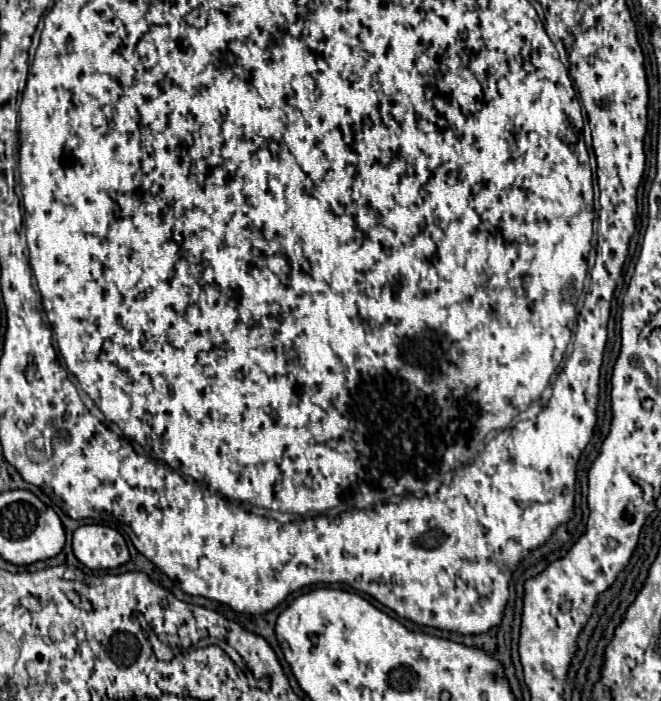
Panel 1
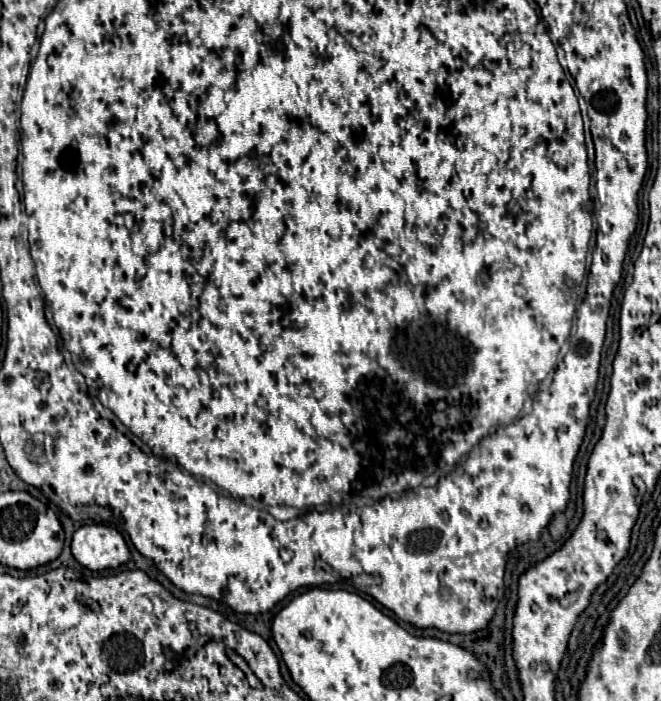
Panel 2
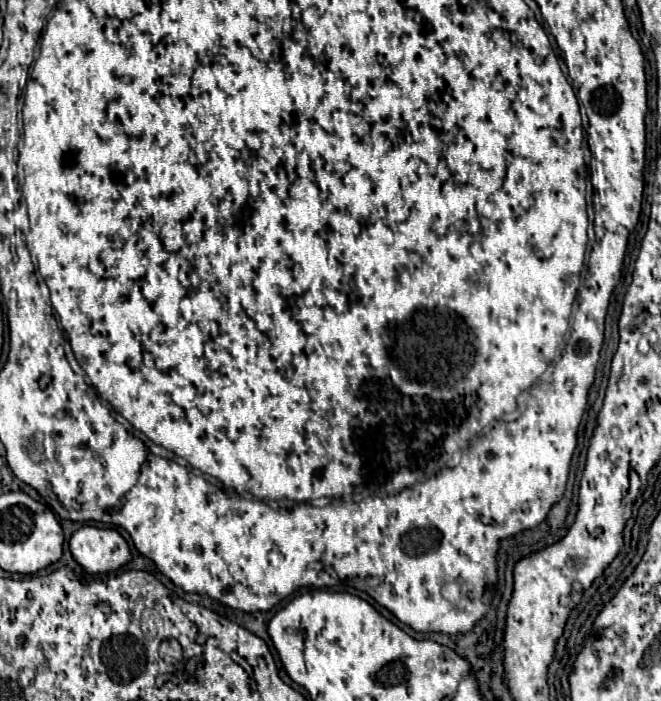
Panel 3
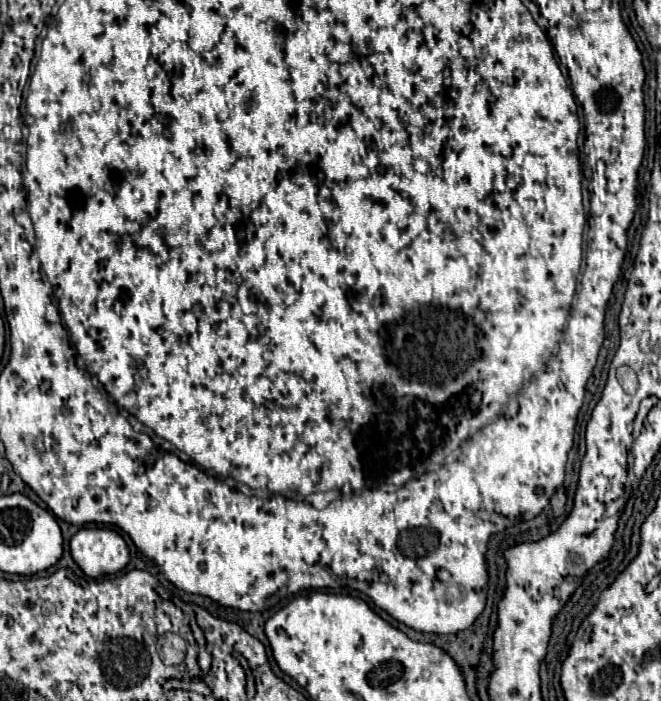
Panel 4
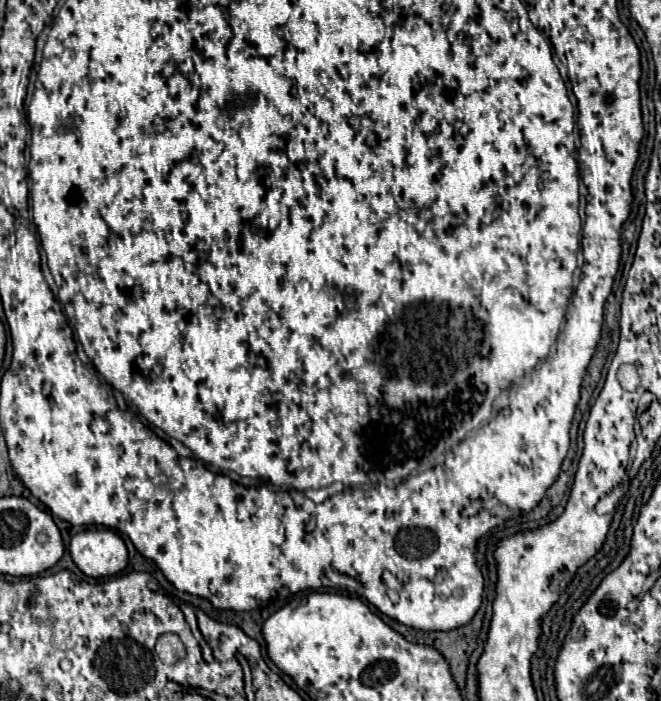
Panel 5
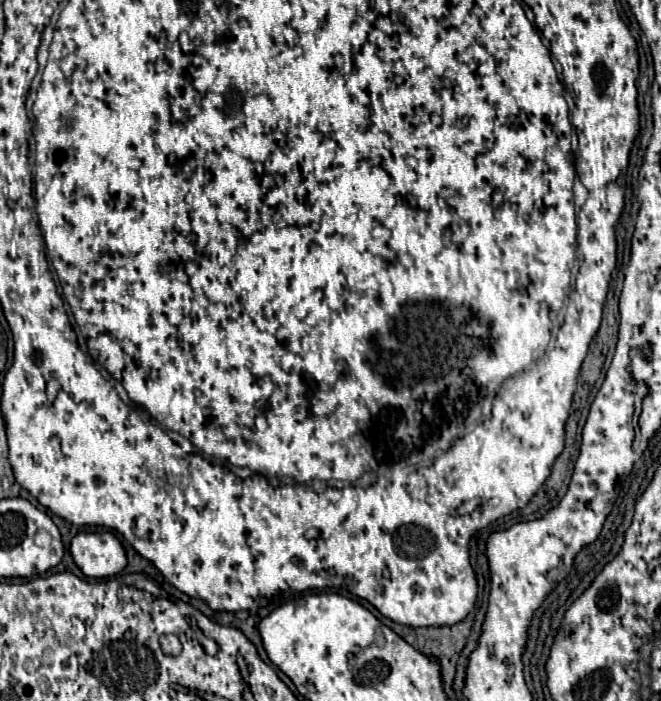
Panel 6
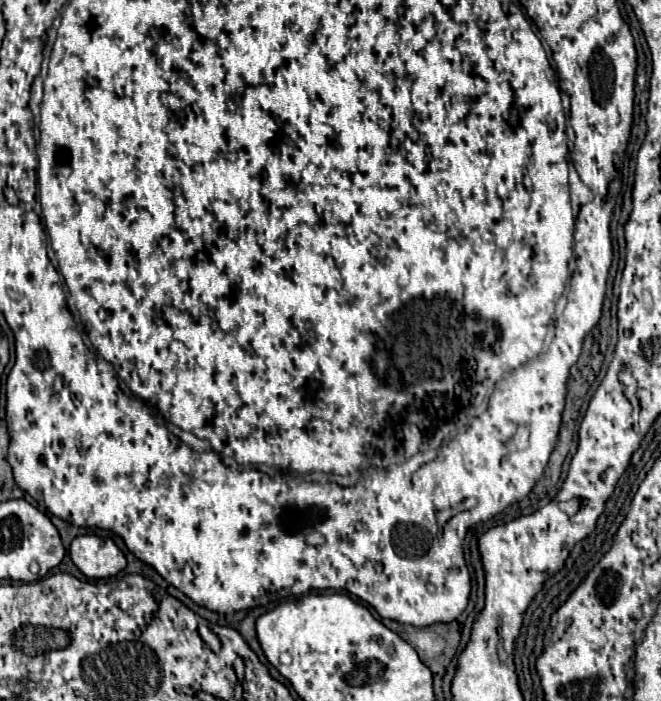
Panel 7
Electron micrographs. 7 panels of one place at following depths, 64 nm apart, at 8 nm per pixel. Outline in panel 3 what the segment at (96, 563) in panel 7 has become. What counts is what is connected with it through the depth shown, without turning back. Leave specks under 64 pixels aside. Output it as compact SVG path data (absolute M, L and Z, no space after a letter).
M78 528L70 538L70 552L88 574L114 572L130 560L130 548L114 528Z

